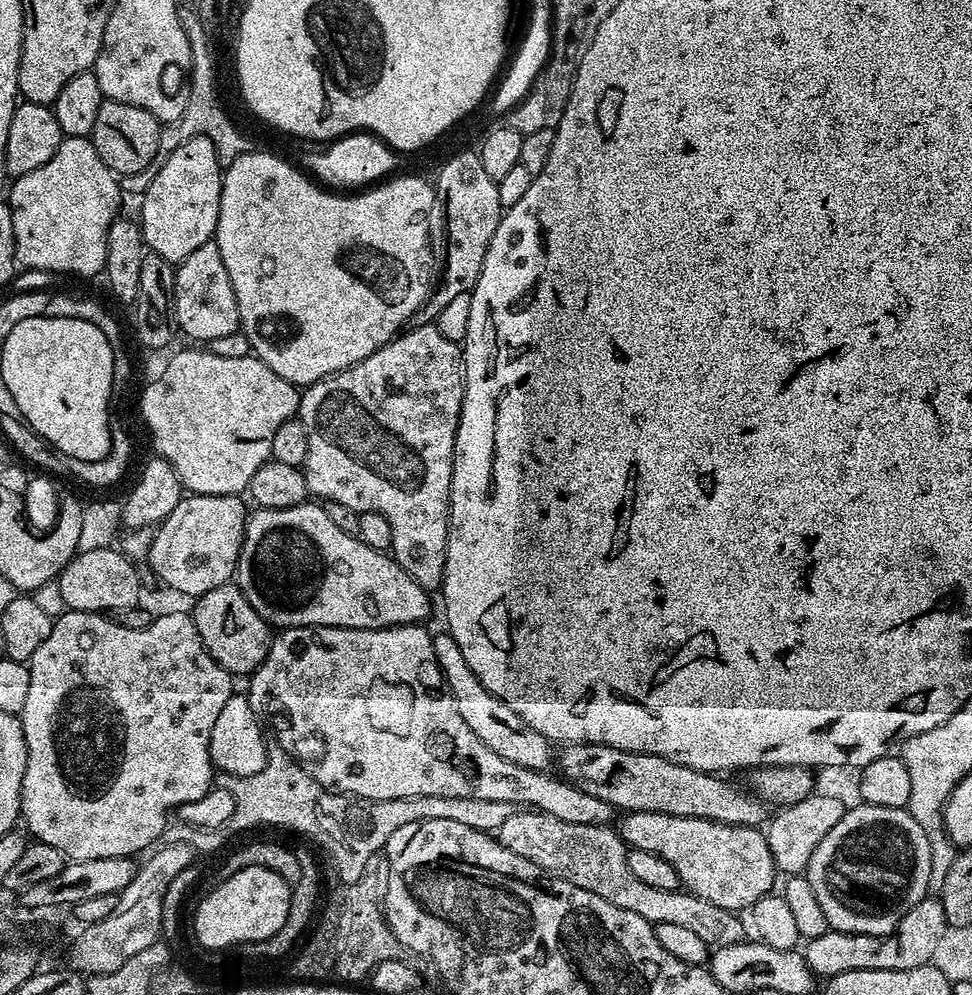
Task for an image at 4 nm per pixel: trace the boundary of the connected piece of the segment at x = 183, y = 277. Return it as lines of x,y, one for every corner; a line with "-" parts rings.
215,242
198,246
198,250
194,250
194,254
190,254
190,258
183,260
176,268
174,302
177,329
192,339
189,341
207,342
234,334
240,328
234,286
230,282
230,274
226,274
226,266
222,266
222,254

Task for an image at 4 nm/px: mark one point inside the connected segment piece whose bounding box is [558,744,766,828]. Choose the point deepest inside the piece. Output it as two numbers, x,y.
635,782

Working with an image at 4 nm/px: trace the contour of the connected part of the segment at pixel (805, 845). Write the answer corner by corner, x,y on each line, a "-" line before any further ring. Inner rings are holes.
813,794
802,798
802,802
781,807
776,817
769,819
766,824
764,837
770,846
770,854
776,863
777,873
800,874
807,869
810,862
810,854
818,850
818,842
838,826
838,822
844,817
846,804
843,804
836,796
819,796

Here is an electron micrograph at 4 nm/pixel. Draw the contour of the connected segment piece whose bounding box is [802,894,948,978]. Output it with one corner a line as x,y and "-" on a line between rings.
929,894
907,912
889,936
850,936
847,932
829,930
822,934
822,938
807,941
803,945
802,955
816,978
846,974
846,970
914,970
932,963
937,943
947,928
946,910
942,910
942,902

